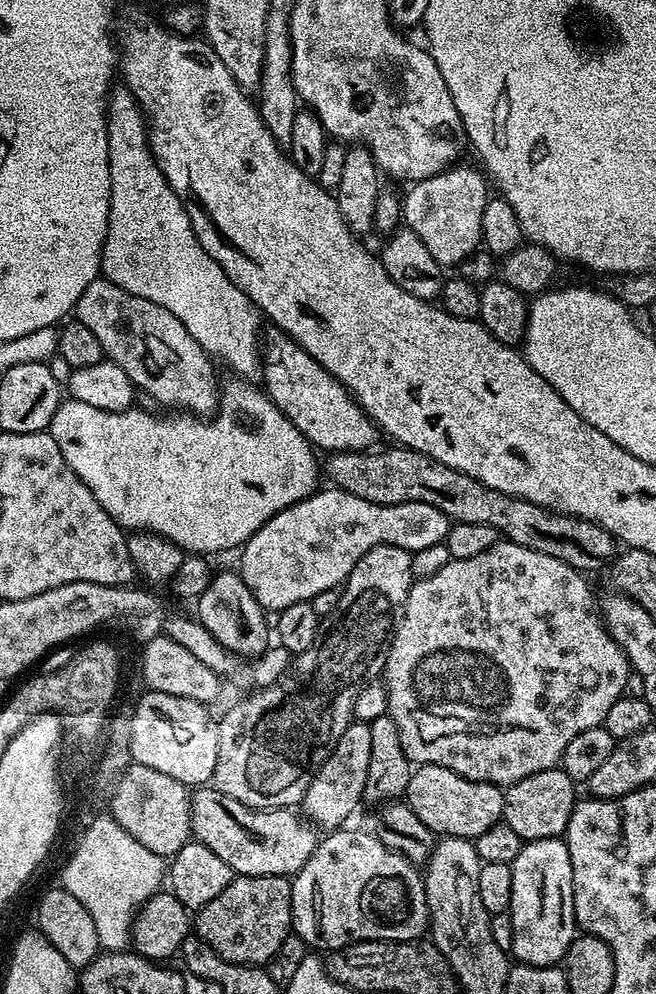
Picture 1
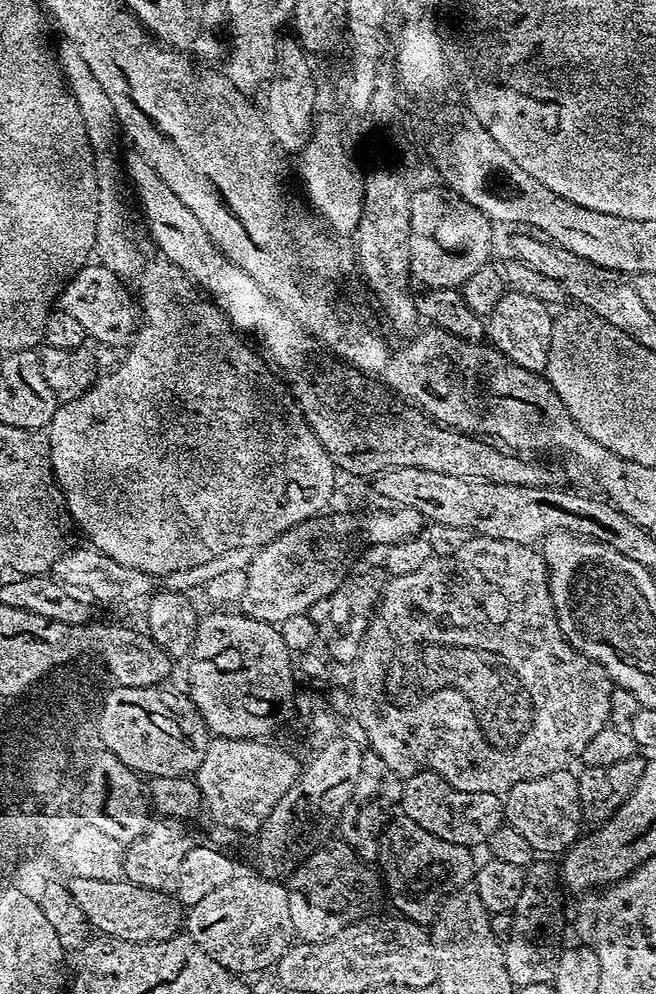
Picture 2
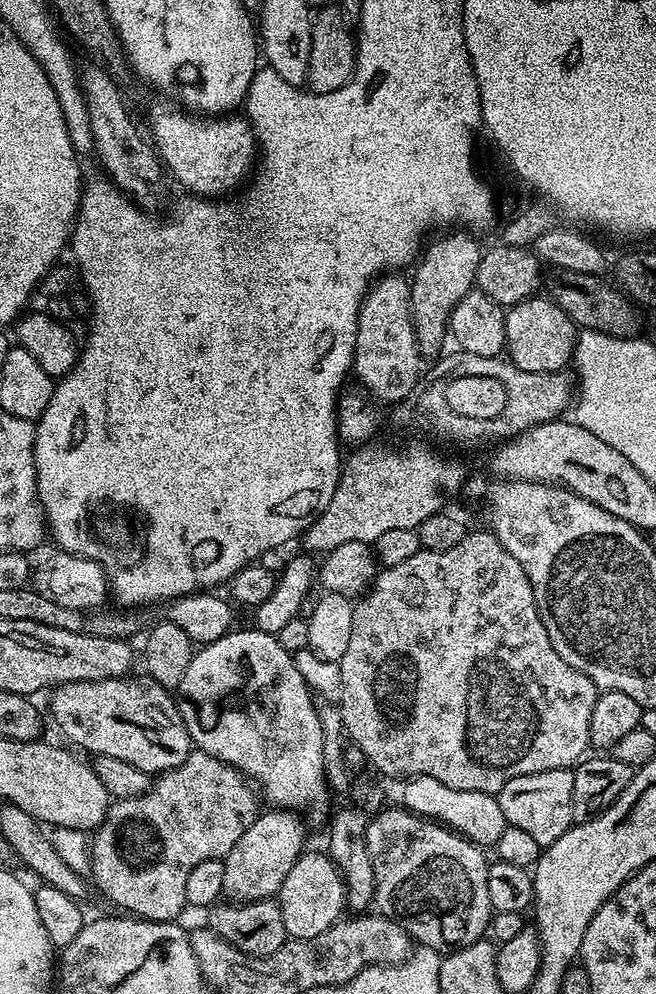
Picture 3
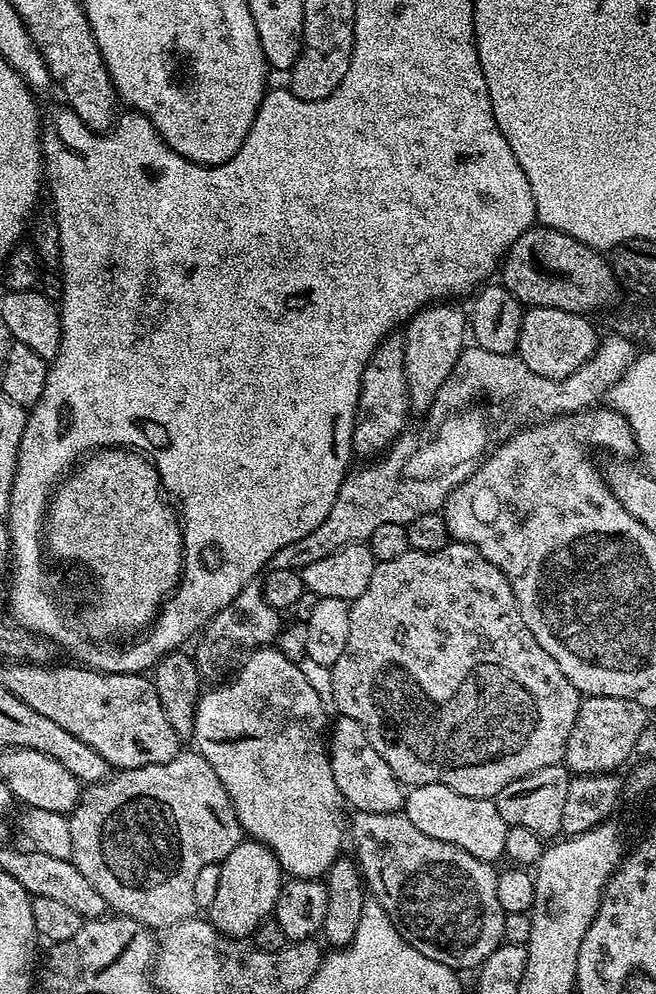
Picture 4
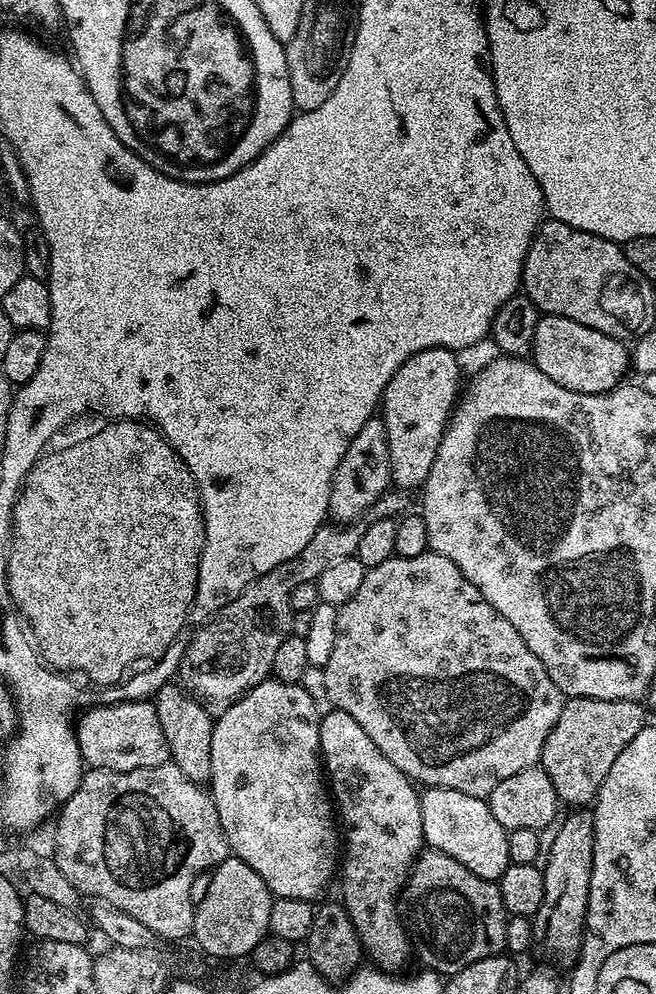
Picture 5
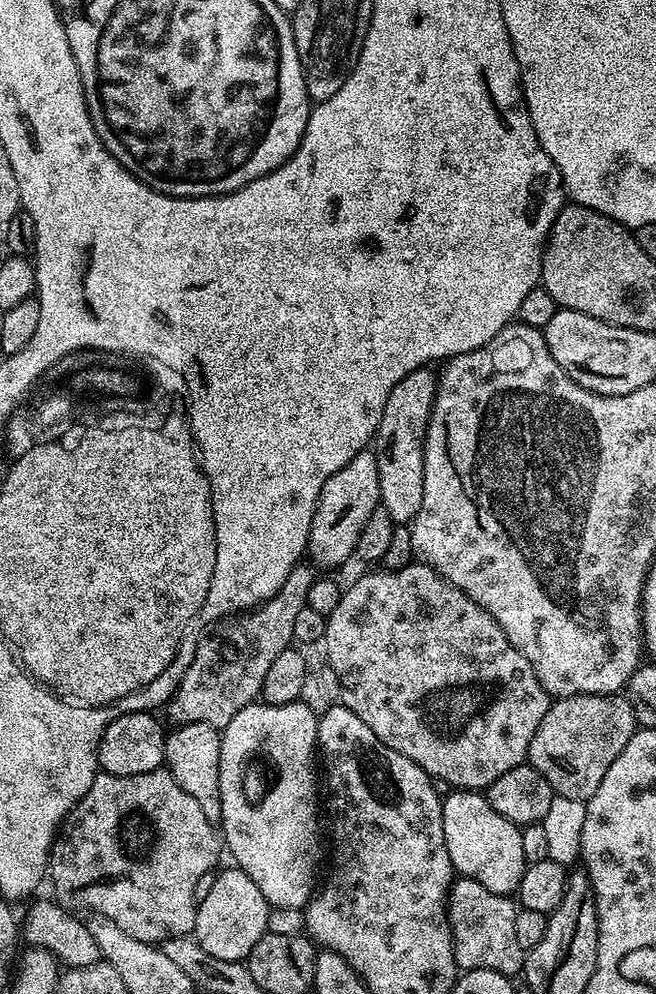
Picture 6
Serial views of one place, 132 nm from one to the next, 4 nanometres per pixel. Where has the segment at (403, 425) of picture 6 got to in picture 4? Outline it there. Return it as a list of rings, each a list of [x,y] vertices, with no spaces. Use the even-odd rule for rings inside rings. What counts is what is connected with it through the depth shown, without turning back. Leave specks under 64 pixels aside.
[[[437,302],[420,309],[407,321],[402,332],[405,350],[405,376],[408,383],[408,403],[413,409],[431,409],[436,400],[438,390],[446,378],[450,378],[450,370],[458,362],[461,352],[466,347],[466,312],[455,308],[452,302]]]

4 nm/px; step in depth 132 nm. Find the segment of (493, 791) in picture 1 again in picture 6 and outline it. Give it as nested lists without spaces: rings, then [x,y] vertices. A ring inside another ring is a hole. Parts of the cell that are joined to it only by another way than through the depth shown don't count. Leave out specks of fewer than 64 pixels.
[[[452,790],[449,793],[449,796],[443,797],[440,810],[444,845],[453,869],[460,876],[480,882],[486,890],[494,894],[511,897],[519,886],[526,867],[526,861],[522,854],[521,829],[514,822],[502,818],[502,814],[498,814],[498,810],[494,810],[494,806],[490,806],[487,795],[476,790]]]

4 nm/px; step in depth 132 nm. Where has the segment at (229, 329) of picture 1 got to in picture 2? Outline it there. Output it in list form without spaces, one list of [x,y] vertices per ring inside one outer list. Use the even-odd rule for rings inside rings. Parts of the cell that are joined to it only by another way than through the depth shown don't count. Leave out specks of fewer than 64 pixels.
[[[61,39],[60,52],[58,48],[58,68],[62,73],[63,79],[66,81],[68,89],[72,91],[73,98],[78,102],[78,110],[82,114],[82,122],[86,122],[86,134],[90,138],[90,147],[92,148],[92,166],[96,174],[96,193],[98,194],[98,222],[96,223],[96,247],[94,249],[95,259],[102,266],[106,266],[106,270],[114,270],[114,274],[118,274],[122,278],[135,277],[137,273],[143,269],[146,263],[146,255],[140,249],[140,240],[136,237],[136,228],[132,225],[132,220],[128,217],[128,212],[122,205],[116,204],[116,179],[121,179],[122,172],[122,151],[120,152],[120,140],[122,144],[122,133],[120,124],[116,121],[114,114],[114,106],[110,106],[110,98],[106,95],[106,90],[102,90],[102,86],[98,82],[98,78],[94,78],[94,73],[90,71],[90,66],[86,66],[82,54],[74,46],[74,42]]]

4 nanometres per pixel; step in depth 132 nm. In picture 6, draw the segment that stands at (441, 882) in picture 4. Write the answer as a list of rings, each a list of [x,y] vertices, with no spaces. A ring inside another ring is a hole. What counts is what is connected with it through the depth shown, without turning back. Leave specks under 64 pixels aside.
[[[465,876],[453,879],[446,899],[446,919],[457,969],[464,972],[492,970],[509,978],[515,977],[515,972],[517,975],[523,969],[526,955],[525,949],[518,946],[518,938],[514,938],[517,911],[517,905],[509,897],[486,890],[480,882]]]

